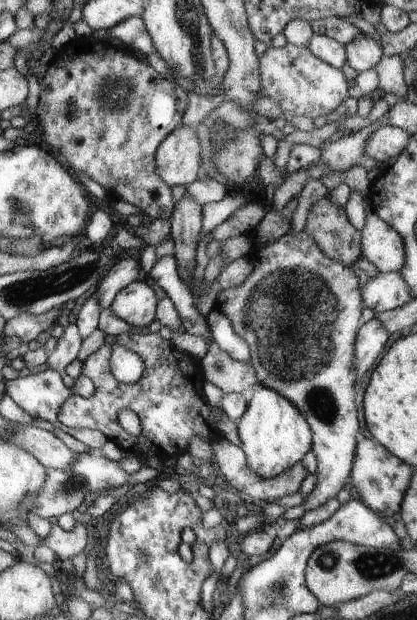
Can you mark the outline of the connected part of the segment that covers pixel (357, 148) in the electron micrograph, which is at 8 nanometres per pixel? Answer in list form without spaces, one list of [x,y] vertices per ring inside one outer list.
[[[388,112],[374,121],[371,126],[364,126],[348,136],[342,136],[337,142],[329,141],[321,149],[323,163],[330,169],[341,172],[349,171],[354,165],[361,164],[364,161],[364,146],[368,136],[387,123]]]

